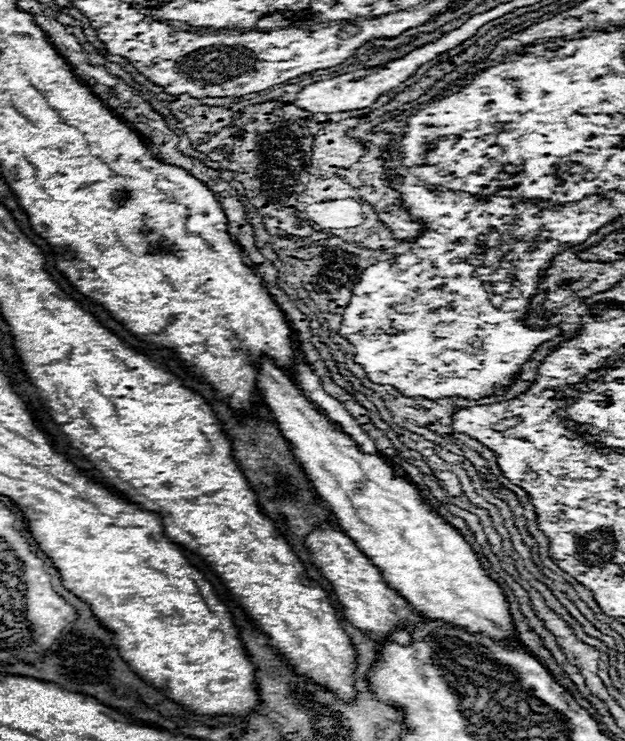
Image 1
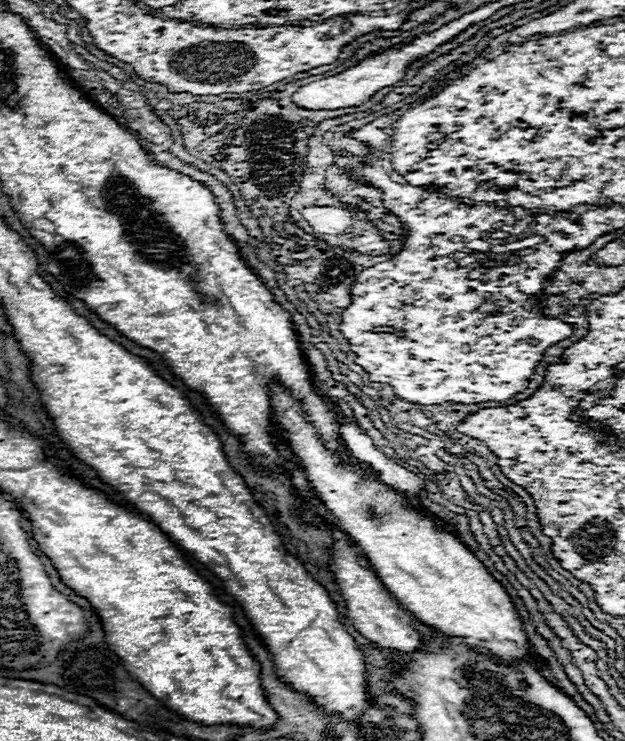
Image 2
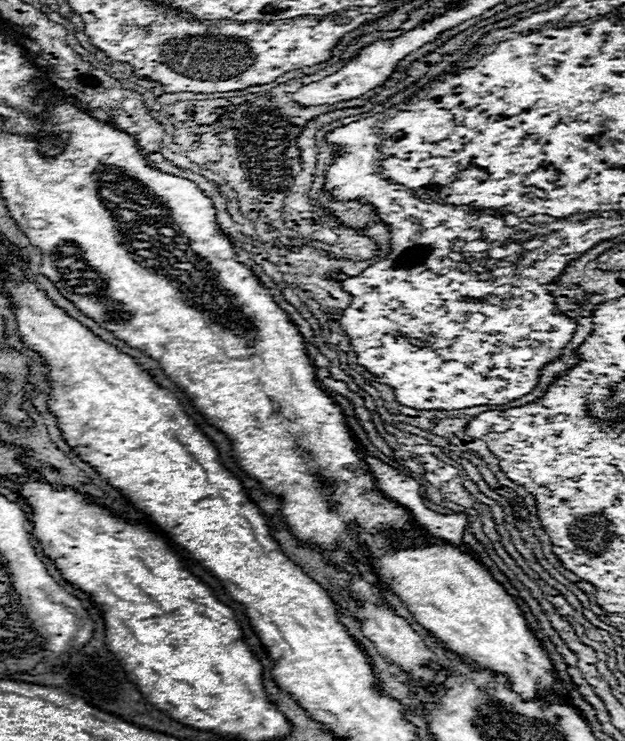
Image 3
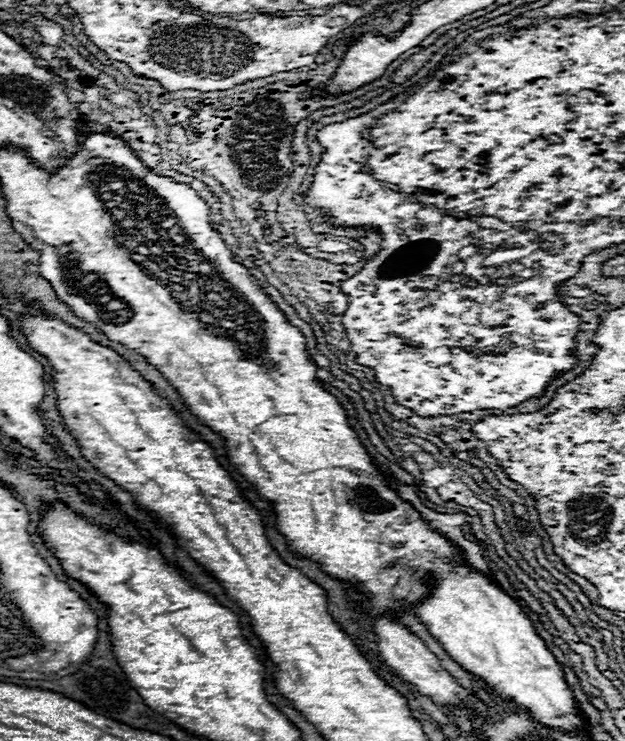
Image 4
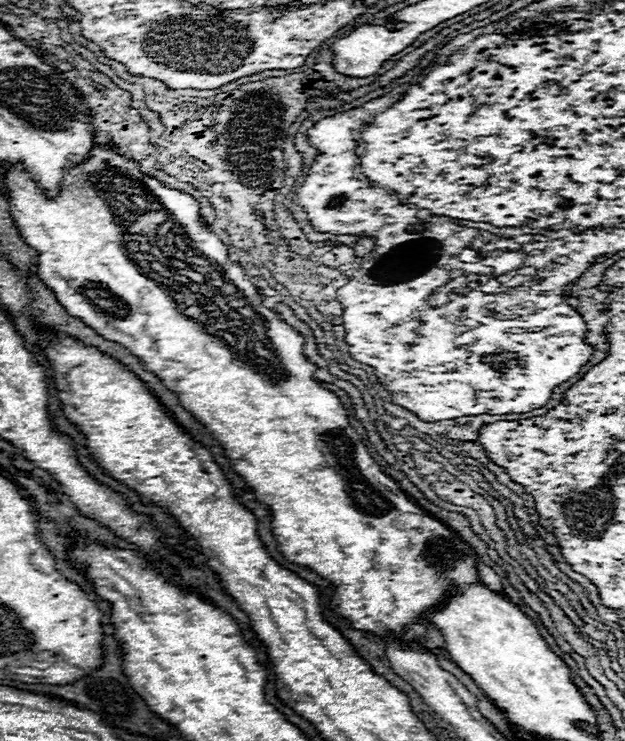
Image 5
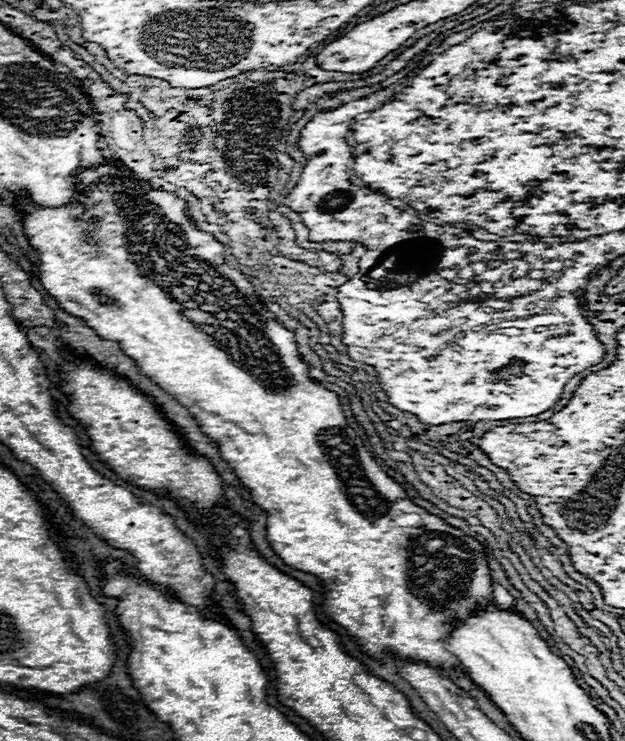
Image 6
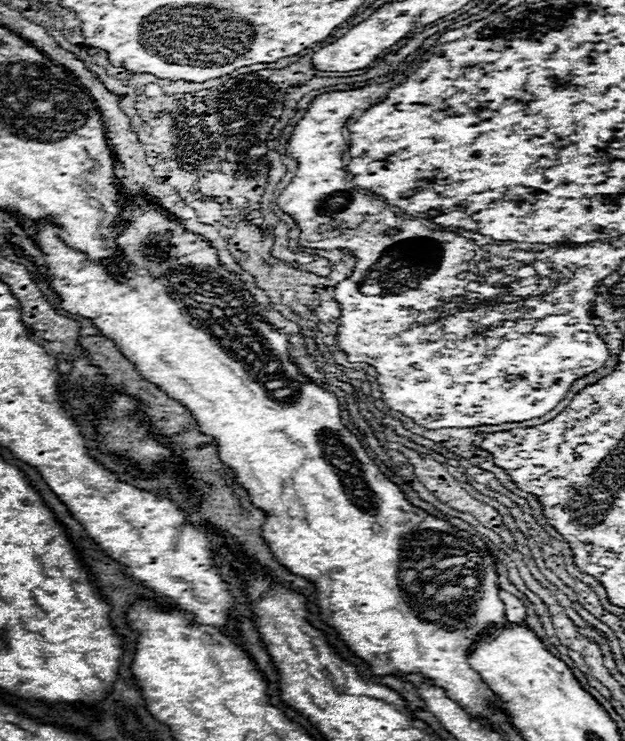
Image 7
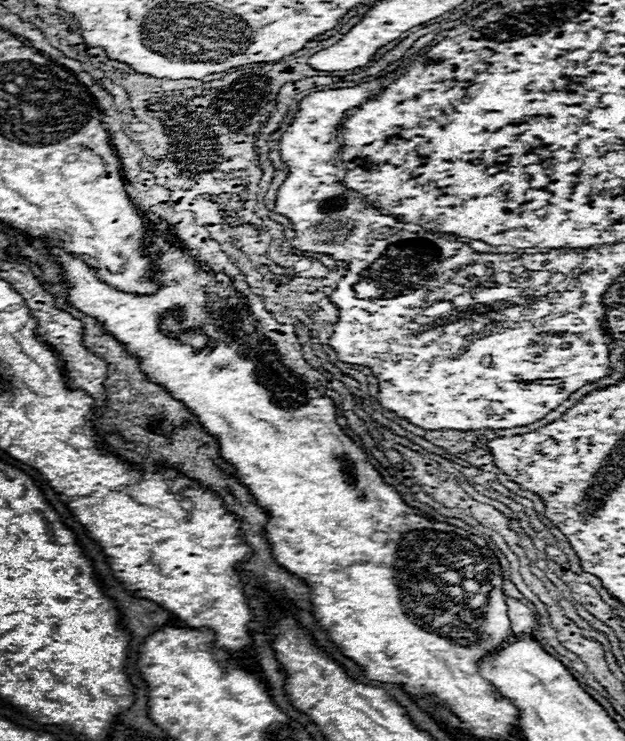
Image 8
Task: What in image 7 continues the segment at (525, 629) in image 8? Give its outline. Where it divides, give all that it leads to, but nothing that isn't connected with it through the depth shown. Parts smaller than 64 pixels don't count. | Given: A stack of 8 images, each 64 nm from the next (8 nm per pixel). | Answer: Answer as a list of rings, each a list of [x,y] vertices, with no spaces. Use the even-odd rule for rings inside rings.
[[[500,590],[500,598],[504,600],[504,610],[506,610],[506,618],[510,624],[524,624],[526,622],[526,606],[512,594]]]

